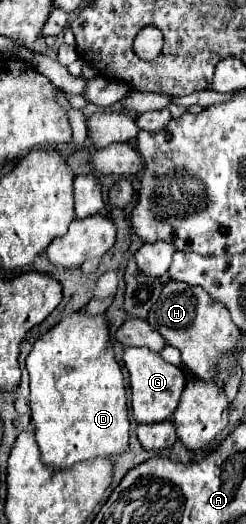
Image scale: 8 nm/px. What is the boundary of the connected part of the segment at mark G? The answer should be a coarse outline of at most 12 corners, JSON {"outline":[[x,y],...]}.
{"outline":[[126,349],[138,423],[172,417],[186,387],[180,365]]}

